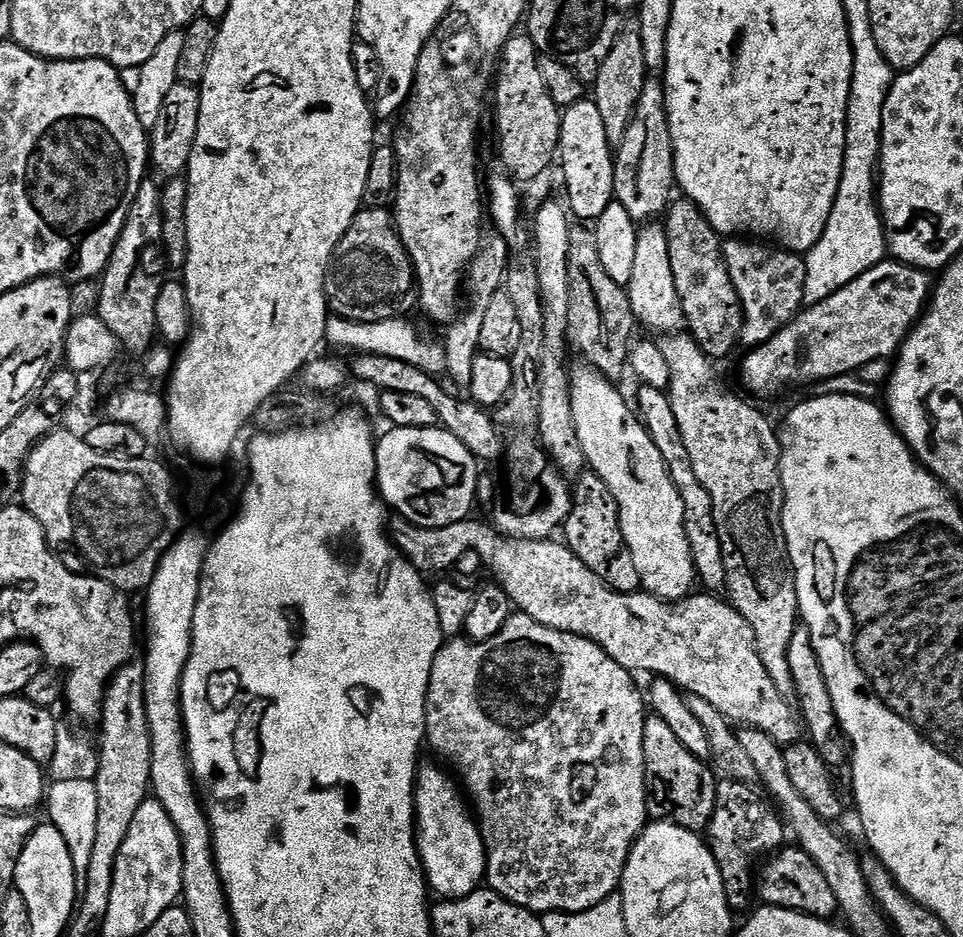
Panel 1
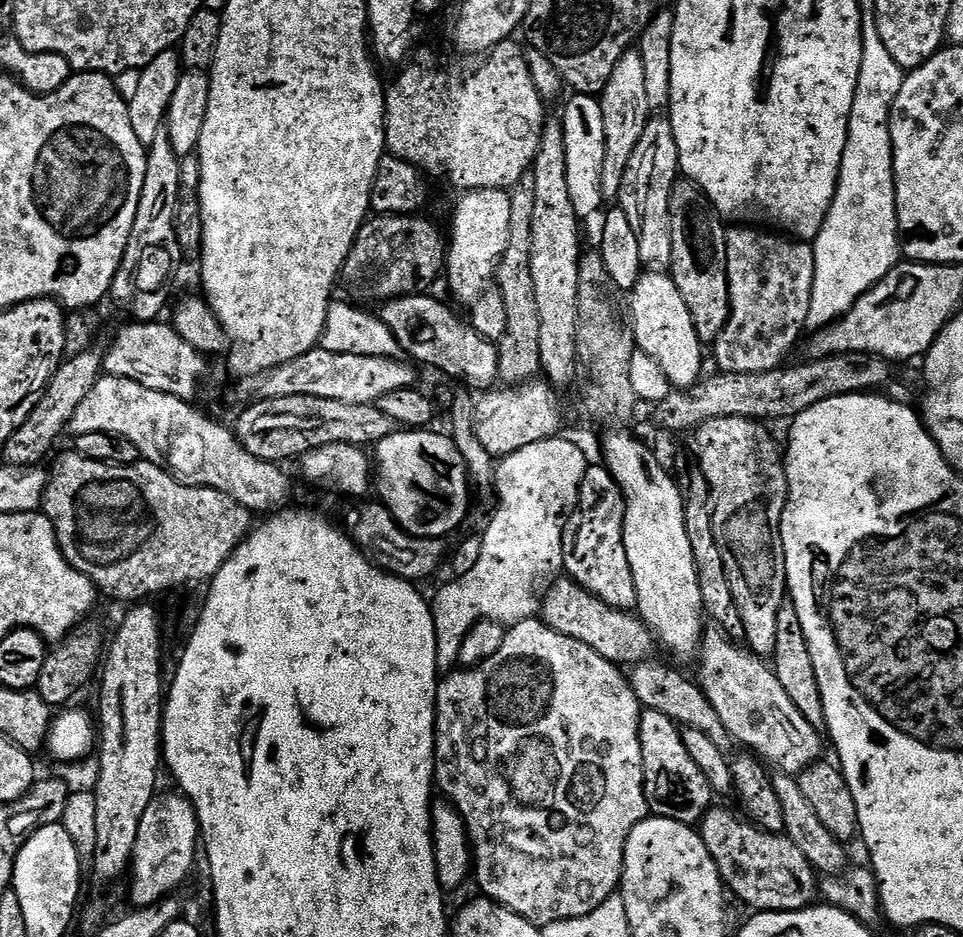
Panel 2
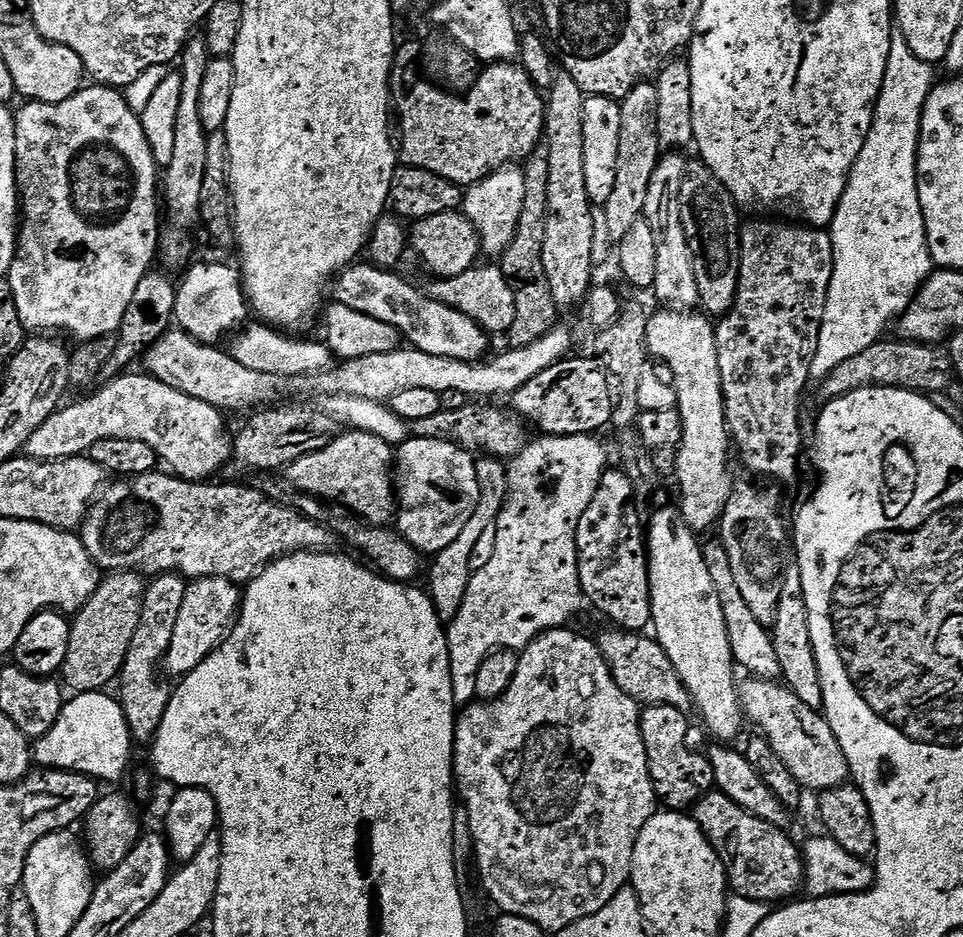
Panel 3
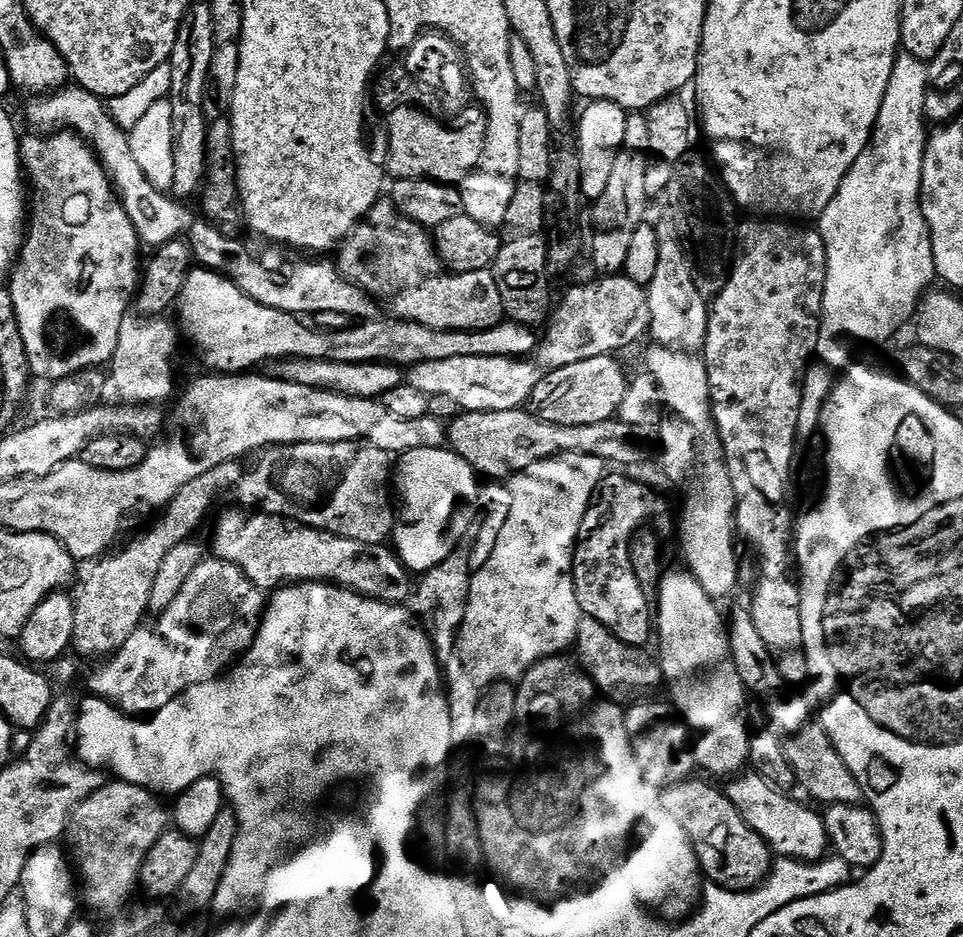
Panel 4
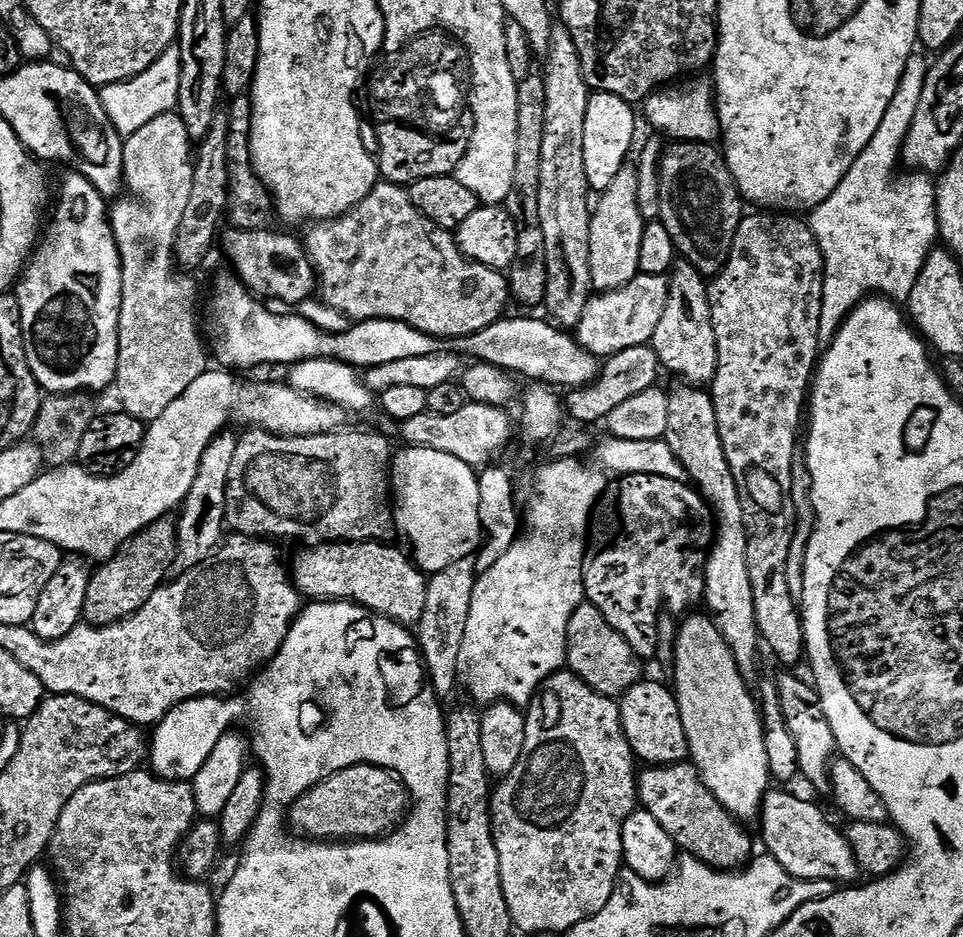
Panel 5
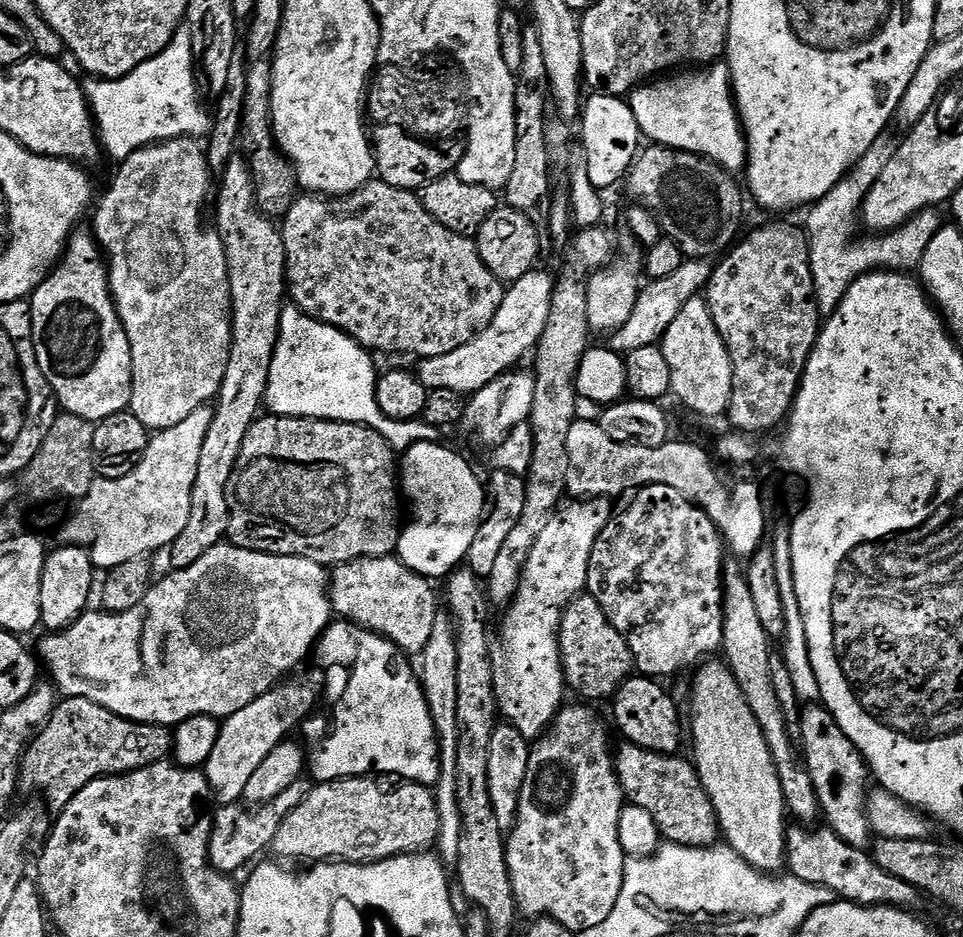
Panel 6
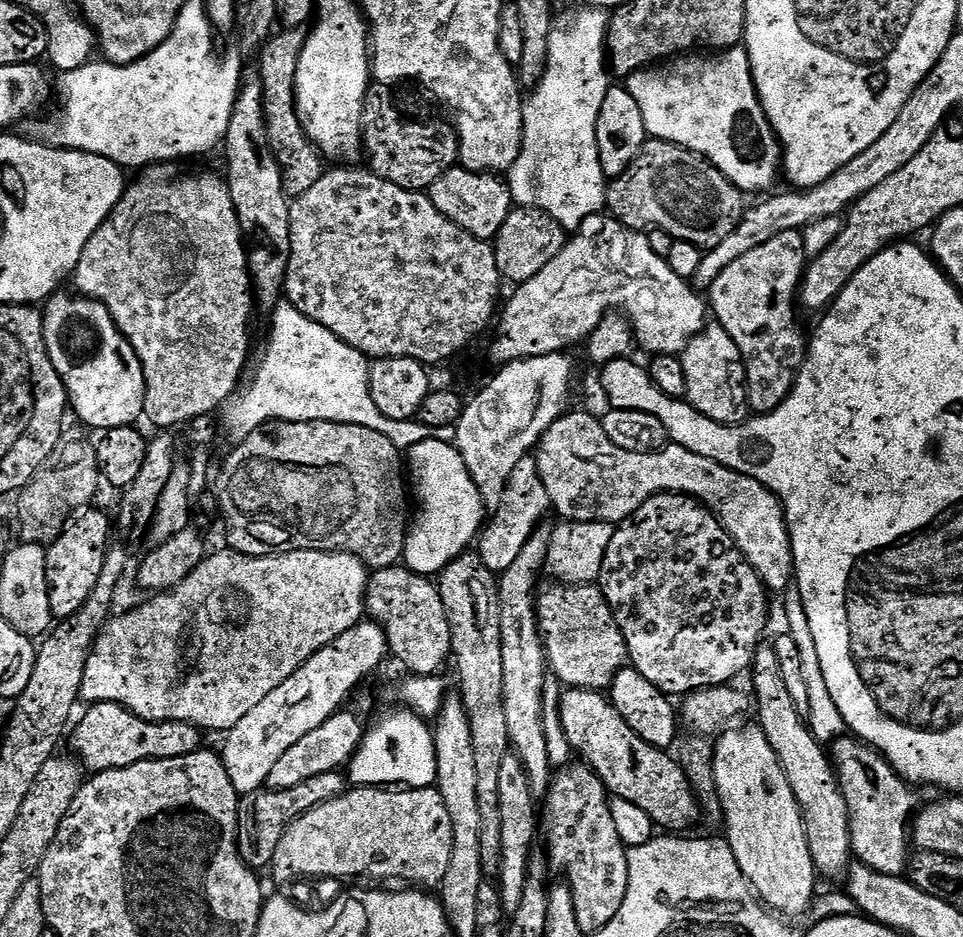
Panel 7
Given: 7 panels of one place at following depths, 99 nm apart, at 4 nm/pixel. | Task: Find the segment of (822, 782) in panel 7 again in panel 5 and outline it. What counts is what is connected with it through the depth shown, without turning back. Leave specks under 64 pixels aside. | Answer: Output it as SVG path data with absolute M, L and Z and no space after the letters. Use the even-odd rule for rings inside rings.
M698 386L679 387L671 389L668 398L670 422L666 441L685 468L687 479L703 496L714 517L714 539L704 561L703 603L708 604L707 615L718 626L726 646L730 646L738 670L745 680L752 682L756 676L756 659L762 653L762 641L758 622L754 618L754 589L750 586L750 573L746 567L746 546L750 533L744 523L740 486L722 450L711 395Z

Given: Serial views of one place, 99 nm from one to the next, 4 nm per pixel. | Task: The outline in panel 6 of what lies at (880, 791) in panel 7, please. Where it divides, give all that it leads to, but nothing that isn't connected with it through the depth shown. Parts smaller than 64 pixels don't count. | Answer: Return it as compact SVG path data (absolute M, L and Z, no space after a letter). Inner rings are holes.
M812 706L807 710L801 711L800 714L798 740L802 745L804 765L808 767L814 790L818 794L823 819L828 819L827 827L843 842L852 847L865 849L872 836L867 814L867 795L870 790L868 764L864 761L858 746L854 746L854 742L846 738L842 726L838 726L838 722L827 708Z

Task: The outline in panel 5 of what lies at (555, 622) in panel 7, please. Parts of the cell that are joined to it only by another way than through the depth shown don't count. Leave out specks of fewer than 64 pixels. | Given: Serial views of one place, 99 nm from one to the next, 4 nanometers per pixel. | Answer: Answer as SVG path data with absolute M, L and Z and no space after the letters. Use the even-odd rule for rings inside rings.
M587 602L580 604L570 618L566 664L578 679L589 684L598 694L613 698L626 695L642 679L640 657L630 650L622 634L608 625L600 611Z

